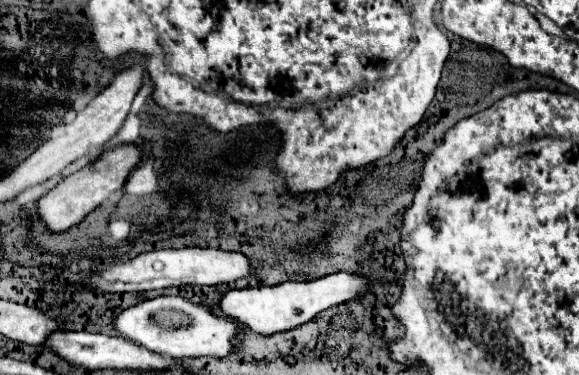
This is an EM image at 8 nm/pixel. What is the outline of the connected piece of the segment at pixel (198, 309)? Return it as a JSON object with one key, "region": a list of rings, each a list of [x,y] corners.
{"region":[[[158,296],[152,300],[140,300],[138,304],[116,314],[112,326],[122,338],[170,358],[182,358],[182,356],[224,358],[230,352],[234,352],[240,344],[236,322],[216,318],[204,306],[194,304],[180,296]]]}

